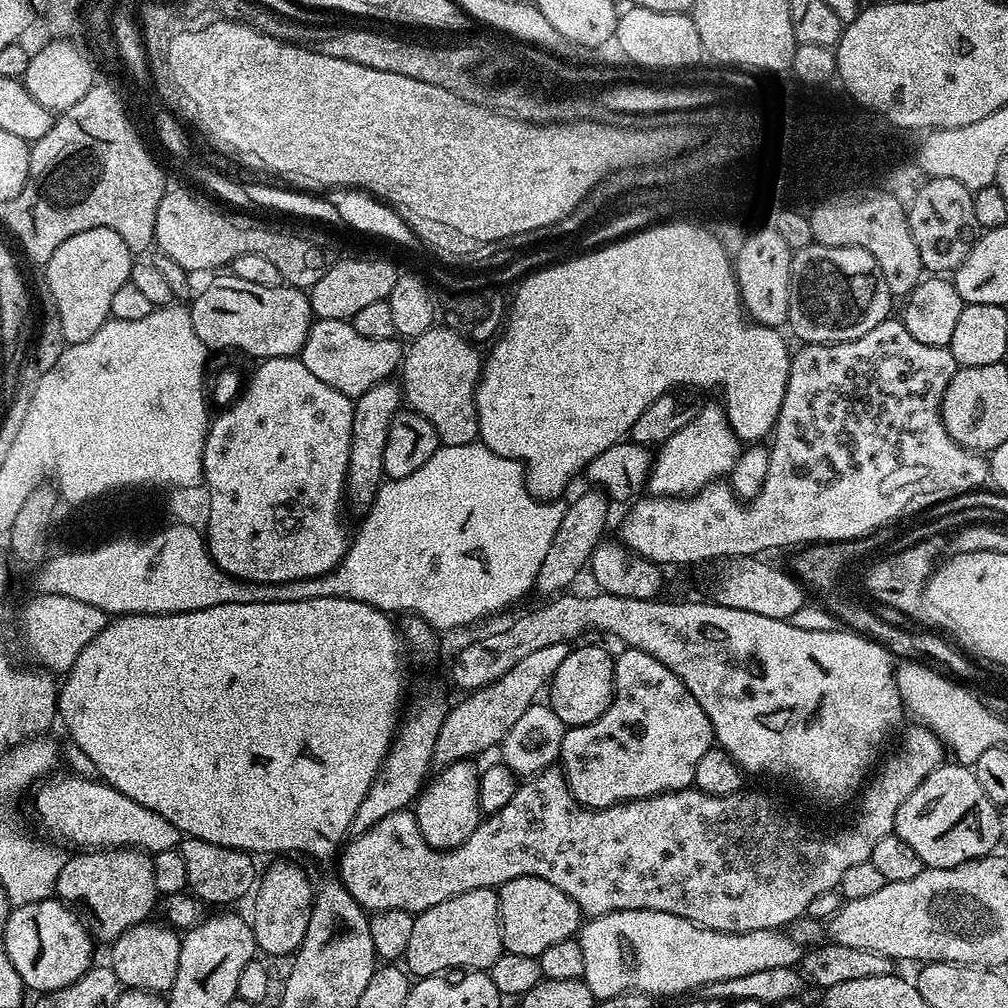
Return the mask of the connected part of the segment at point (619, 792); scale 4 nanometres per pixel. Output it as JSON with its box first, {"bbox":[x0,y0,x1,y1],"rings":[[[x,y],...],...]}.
{"bbox":[559,647,714,808],"rings":[[[625,647],[623,651],[624,653],[618,658],[615,657],[614,660],[614,688],[612,689],[612,701],[606,714],[602,714],[602,718],[598,718],[592,724],[568,728],[562,738],[559,763],[562,765],[564,777],[568,780],[568,789],[572,792],[572,797],[587,808],[609,808],[615,804],[625,804],[627,800],[645,800],[648,796],[657,796],[663,792],[680,792],[683,788],[691,788],[694,784],[694,770],[698,766],[702,754],[706,754],[706,750],[710,750],[714,746],[710,718],[706,718],[706,710],[702,710],[702,706],[698,706],[694,694],[690,694],[690,690],[686,690],[684,683],[670,670],[666,670],[666,666],[662,666],[662,662],[658,662],[658,658],[650,658],[650,654],[637,648]]]}

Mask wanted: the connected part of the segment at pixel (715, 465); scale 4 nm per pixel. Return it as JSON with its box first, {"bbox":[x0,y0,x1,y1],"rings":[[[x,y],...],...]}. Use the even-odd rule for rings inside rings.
{"bbox":[647,403,741,496],"rings":[[[719,403],[708,404],[705,408],[701,407],[690,422],[678,430],[678,434],[659,445],[648,476],[647,491],[654,496],[693,496],[706,485],[727,477],[741,451],[741,441],[728,425],[728,413]]]}

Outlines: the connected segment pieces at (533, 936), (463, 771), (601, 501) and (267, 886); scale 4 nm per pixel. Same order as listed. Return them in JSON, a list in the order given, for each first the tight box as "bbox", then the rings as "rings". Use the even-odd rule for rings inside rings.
[{"bbox":[500,876,582,957],"rings":[[[523,876],[514,878],[510,882],[500,885],[500,933],[504,943],[504,951],[510,954],[526,954],[539,957],[542,950],[555,946],[563,940],[571,940],[582,927],[582,913],[580,907],[558,886],[550,886],[537,876]]]},{"bbox":[414,759,482,852],"rings":[[[471,759],[459,760],[450,766],[439,769],[425,783],[419,796],[414,801],[414,811],[418,830],[422,830],[422,838],[430,842],[432,848],[441,852],[462,846],[470,834],[479,826],[482,819],[480,810],[480,773]]]},{"bbox":[535,490,610,598],"rings":[[[599,490],[584,492],[571,505],[565,507],[562,514],[562,526],[558,526],[558,534],[554,534],[554,542],[550,542],[550,551],[542,561],[542,570],[538,570],[535,591],[541,592],[544,598],[555,598],[567,593],[568,588],[580,576],[580,571],[589,567],[594,550],[605,539],[604,527],[608,524],[608,507],[610,501]]]},{"bbox":[250,858,314,957],"rings":[[[276,858],[268,869],[261,871],[254,889],[250,923],[256,947],[265,957],[291,956],[306,938],[306,926],[312,924],[314,884],[292,858]],[[265,952],[265,954],[264,954]]]}]

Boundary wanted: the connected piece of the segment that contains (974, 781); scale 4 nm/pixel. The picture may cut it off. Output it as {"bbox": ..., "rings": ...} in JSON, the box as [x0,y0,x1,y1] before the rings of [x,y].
{"bbox":[895,762,1000,868],"rings":[[[945,762],[939,768],[935,768],[931,774],[902,802],[902,810],[898,810],[896,815],[895,835],[906,842],[922,858],[922,862],[929,868],[949,868],[958,866],[962,862],[971,860],[981,860],[982,857],[997,851],[996,843],[1000,840],[1000,812],[997,805],[982,794],[982,786],[978,786],[978,778],[971,767],[957,764],[955,762]]]}

